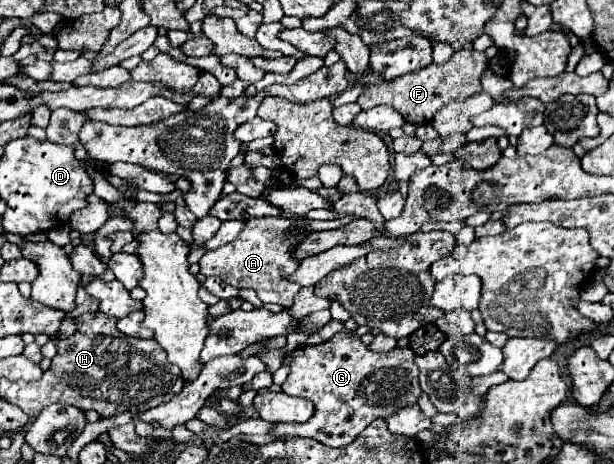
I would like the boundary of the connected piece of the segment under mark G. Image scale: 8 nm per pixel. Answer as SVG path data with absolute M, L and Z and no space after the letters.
M350 330L338 332L328 342L296 348L282 392L312 400L314 416L304 423L278 422L270 436L302 436L326 446L348 446L372 420L418 402L420 384L414 356L410 348L394 348L388 354L370 352Z

